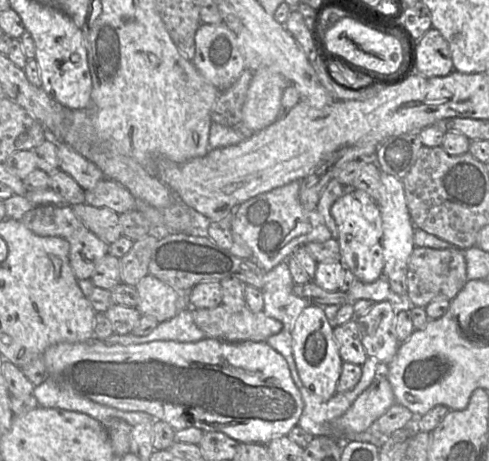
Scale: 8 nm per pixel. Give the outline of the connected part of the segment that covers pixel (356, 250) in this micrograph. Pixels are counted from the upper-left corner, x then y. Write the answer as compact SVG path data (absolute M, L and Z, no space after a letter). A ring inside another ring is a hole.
M352 187L332 204L330 212L337 226L341 262L360 281L376 281L384 269L383 225L377 204L366 192Z

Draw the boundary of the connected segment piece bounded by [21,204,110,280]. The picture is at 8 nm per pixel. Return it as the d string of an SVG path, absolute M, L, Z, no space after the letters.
M68 204L34 206L33 209L24 214L21 221L29 230L39 236L61 237L69 243L69 262L78 280L90 279L97 263L109 253L110 244L102 241L91 232Z

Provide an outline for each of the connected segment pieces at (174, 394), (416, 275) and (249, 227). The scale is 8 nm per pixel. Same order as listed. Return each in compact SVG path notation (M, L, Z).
M205 337L200 341L191 343L152 341L143 344L121 345L108 344L106 341L93 339L82 343L58 343L52 345L43 353L43 359L49 376L47 380L51 380L56 384L65 387L69 393L73 393L82 400L90 402L91 405L99 405L106 410L116 409L150 414L156 420L169 424L175 431L181 431L187 428L198 428L204 433L220 432L226 434L239 443L267 445L271 440L277 437L287 436L290 430L297 426L304 408L301 394L292 379L287 361L266 342L228 342Z
M415 247L407 264L406 283L407 295L412 306L425 308L437 299L451 301L463 289L468 281L467 264L464 250L457 247L434 249Z
M300 181L261 193L234 207L231 229L252 251L252 259L269 271L291 257L293 251L308 242L324 242L333 238L324 218L317 210L306 210L299 201Z

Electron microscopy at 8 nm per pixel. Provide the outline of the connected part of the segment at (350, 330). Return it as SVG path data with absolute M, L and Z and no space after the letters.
M355 319L333 328L333 336L337 343L343 362L362 365L368 354L361 342L361 333Z

